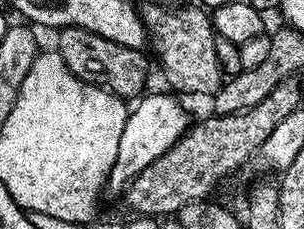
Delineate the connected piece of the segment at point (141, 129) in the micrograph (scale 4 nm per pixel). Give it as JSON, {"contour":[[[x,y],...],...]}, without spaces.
{"contour":[[[146,93],[133,104],[127,117],[127,124],[124,126],[124,133],[121,134],[115,164],[111,167],[108,182],[109,193],[111,191],[112,194],[121,196],[131,179],[139,175],[145,167],[152,165],[152,161],[156,161],[156,157],[168,153],[168,149],[172,149],[172,145],[176,145],[179,137],[188,130],[186,111],[182,108],[181,103],[183,100],[173,94],[170,95]]]}

